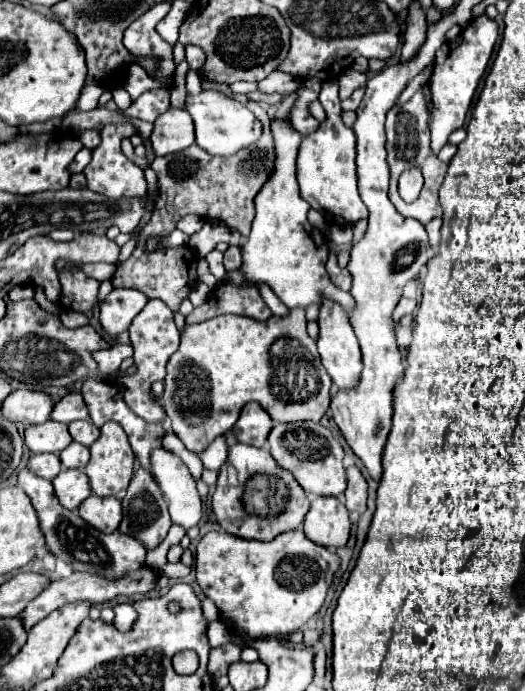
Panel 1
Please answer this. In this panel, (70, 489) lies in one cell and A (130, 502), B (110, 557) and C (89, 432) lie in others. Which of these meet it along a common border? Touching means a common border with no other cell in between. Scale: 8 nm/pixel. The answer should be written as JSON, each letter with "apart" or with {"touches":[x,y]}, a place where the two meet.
{"A":"apart","B":{"touches":[59,500]},"C":"apart"}

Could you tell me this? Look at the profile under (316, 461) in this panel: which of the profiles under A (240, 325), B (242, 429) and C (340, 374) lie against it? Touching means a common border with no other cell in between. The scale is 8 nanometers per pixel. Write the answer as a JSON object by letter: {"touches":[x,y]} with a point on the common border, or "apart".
{"A":{"touches":[298,421]},"B":{"touches":[269,434]},"C":"apart"}

